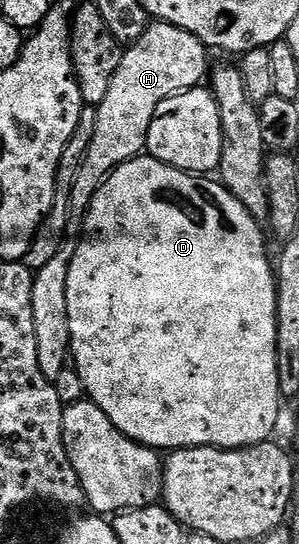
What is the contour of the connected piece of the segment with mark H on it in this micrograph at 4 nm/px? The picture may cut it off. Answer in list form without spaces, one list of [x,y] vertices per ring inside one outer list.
[[[156,20],[150,21],[143,36],[139,36],[139,40],[122,53],[111,88],[107,88],[107,96],[103,96],[97,106],[95,136],[91,136],[91,144],[71,188],[70,239],[80,239],[91,200],[111,172],[119,169],[124,162],[146,153],[147,132],[151,128],[151,120],[155,120],[155,108],[159,108],[163,100],[182,94],[184,90],[193,90],[206,81],[211,70],[209,57],[210,51],[198,38],[191,36],[191,32],[183,32],[183,28],[175,28],[175,24]]]

